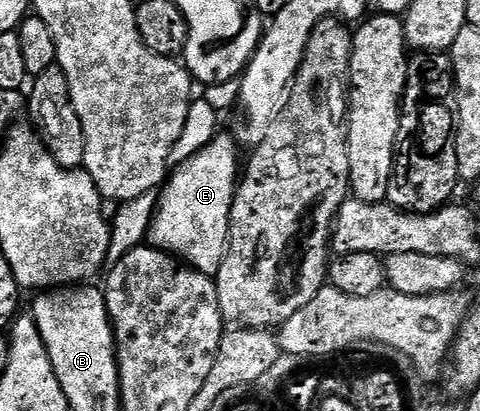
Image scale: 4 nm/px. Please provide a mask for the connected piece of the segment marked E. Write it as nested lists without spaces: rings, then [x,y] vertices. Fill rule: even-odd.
[[[217,134],[204,149],[198,150],[188,160],[175,165],[173,172],[176,173],[173,176],[171,173],[167,177],[166,183],[159,193],[160,200],[158,196],[158,203],[155,205],[151,225],[147,231],[147,239],[150,241],[151,247],[159,248],[160,251],[175,256],[189,268],[197,268],[202,274],[215,277],[228,249],[228,223],[232,203],[236,197],[238,168],[236,172],[235,138]]]

